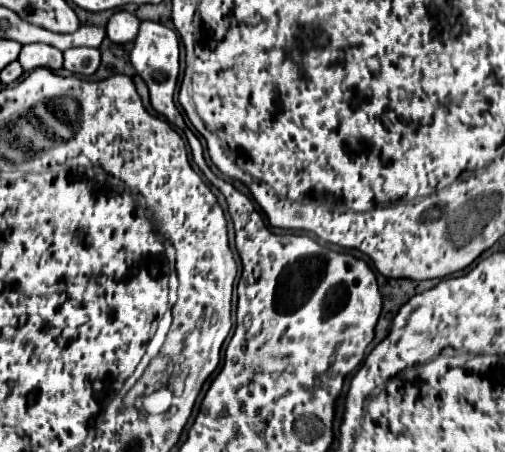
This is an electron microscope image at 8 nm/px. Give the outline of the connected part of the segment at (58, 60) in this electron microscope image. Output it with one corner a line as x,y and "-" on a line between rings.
26,44
18,56
18,62
22,68
36,70
36,68
50,68
60,70
62,68
62,52
48,46
48,44

